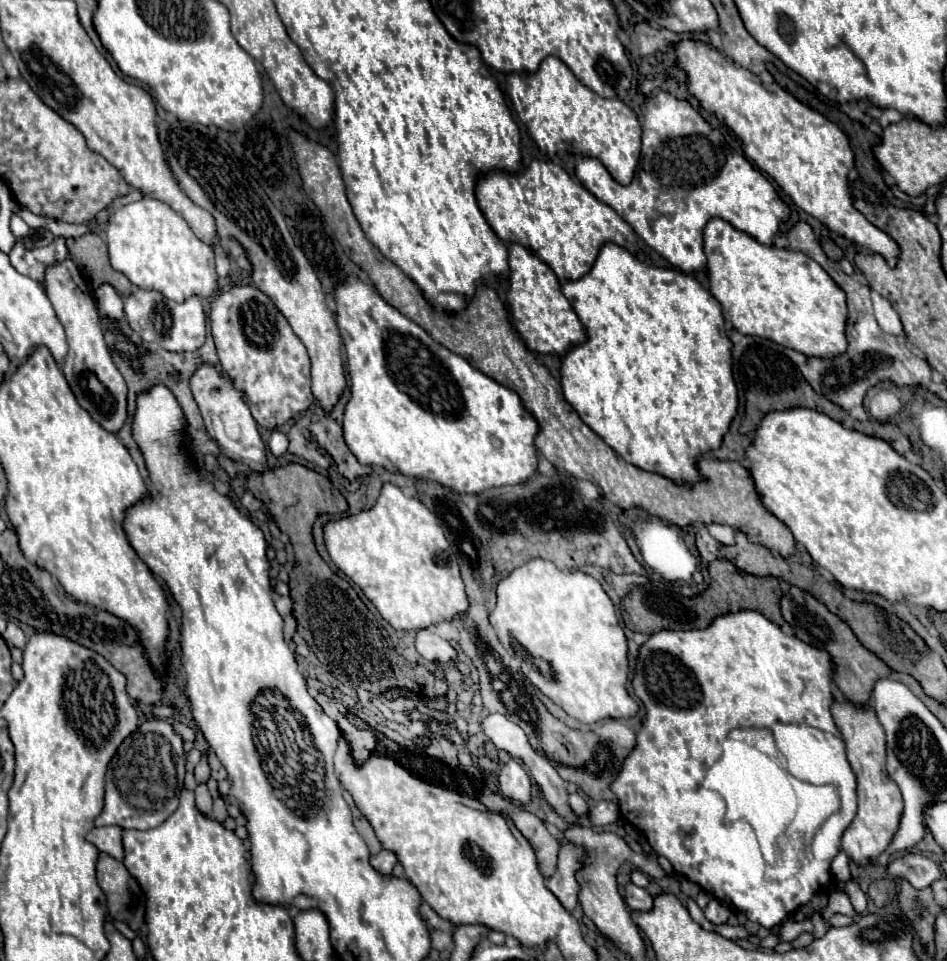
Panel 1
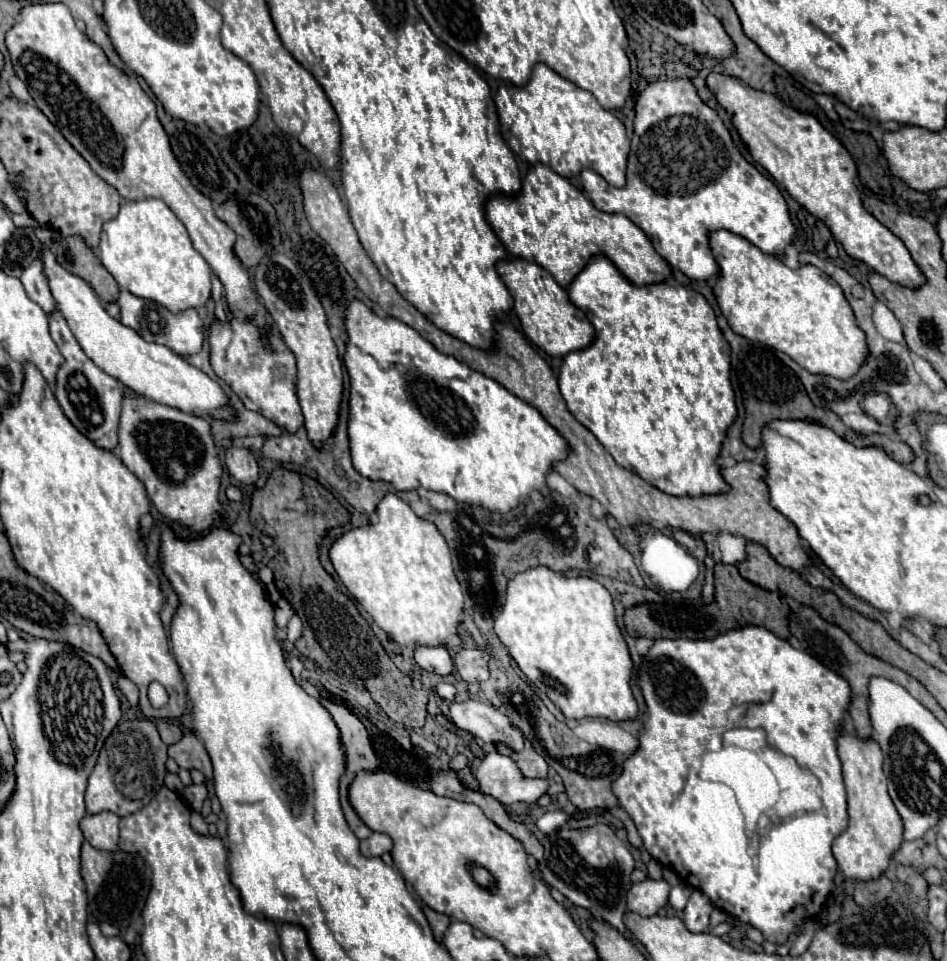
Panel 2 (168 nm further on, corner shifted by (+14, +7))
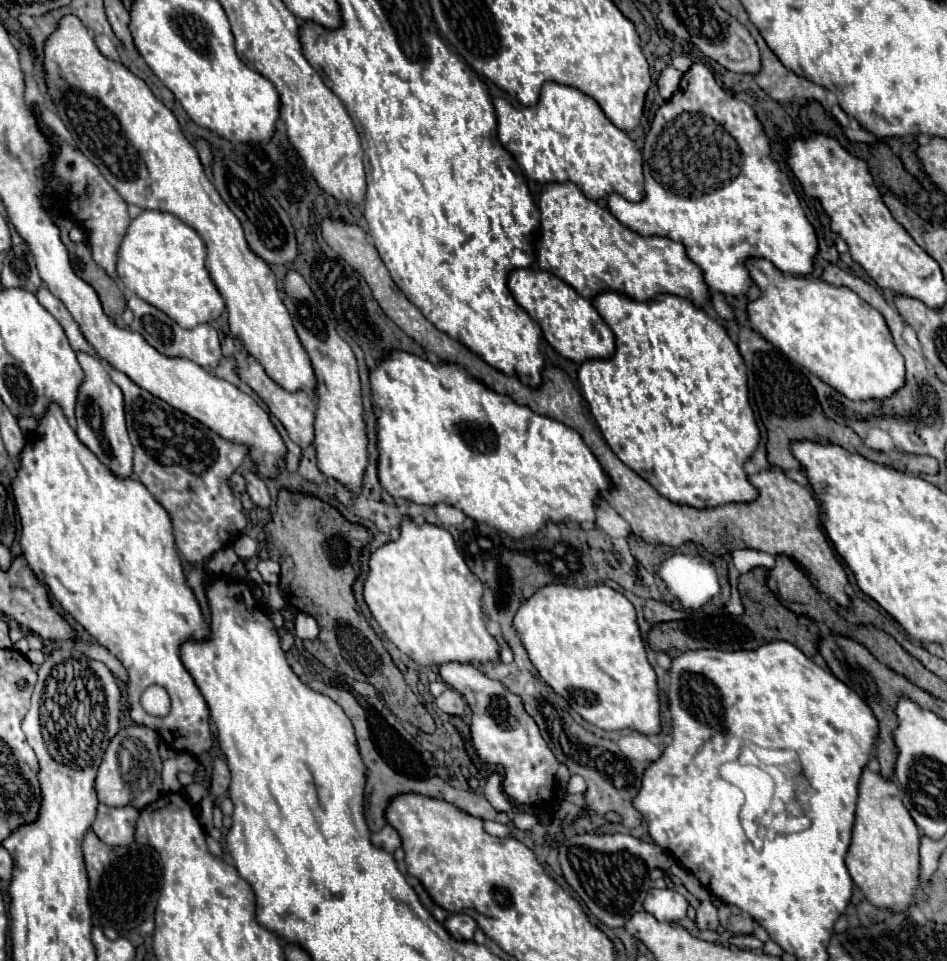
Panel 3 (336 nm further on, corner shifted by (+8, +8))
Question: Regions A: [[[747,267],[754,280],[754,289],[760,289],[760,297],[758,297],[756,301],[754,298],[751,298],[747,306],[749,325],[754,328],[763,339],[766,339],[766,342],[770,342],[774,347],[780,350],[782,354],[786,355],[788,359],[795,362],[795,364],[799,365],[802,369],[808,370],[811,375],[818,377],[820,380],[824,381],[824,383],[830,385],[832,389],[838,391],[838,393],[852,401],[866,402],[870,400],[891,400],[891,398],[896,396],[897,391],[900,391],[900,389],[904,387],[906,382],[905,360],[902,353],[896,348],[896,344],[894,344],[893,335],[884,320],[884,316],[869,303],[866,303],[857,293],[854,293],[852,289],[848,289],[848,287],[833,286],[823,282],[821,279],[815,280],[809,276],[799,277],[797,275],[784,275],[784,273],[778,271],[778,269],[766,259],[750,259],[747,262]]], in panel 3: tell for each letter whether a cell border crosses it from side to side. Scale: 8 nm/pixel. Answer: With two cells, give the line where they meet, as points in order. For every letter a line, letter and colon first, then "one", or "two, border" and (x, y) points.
A: one

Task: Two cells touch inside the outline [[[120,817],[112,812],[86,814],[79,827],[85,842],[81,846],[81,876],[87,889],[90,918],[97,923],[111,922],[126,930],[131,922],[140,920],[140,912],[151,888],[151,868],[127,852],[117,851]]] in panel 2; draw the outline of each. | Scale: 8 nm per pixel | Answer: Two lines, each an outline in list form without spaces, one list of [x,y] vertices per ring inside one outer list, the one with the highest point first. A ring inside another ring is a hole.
[[[112,812],[86,814],[79,827],[85,841],[102,851],[117,851],[120,817]]]
[[[85,841],[81,846],[81,876],[87,889],[87,901],[89,901],[90,918],[97,923],[111,922],[121,930],[126,930],[131,922],[140,920],[140,912],[145,905],[145,900],[151,888],[151,868],[139,858],[121,851],[102,851]]]

